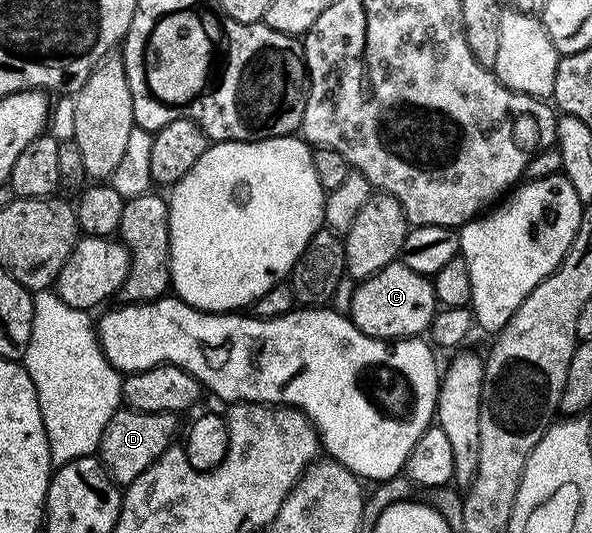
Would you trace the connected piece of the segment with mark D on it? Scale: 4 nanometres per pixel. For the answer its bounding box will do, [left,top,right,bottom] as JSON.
[98,406,177,486]

